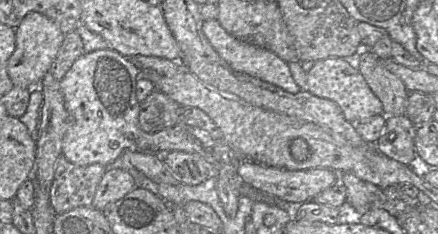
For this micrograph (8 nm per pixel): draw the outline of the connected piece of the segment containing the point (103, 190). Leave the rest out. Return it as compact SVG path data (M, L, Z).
M106 170L93 198L92 207L99 211L131 192L137 186L134 177L126 170Z

